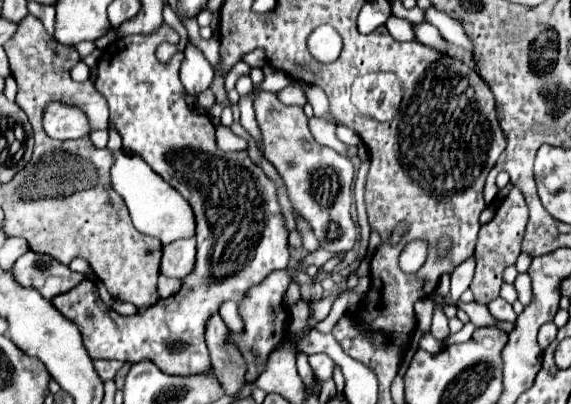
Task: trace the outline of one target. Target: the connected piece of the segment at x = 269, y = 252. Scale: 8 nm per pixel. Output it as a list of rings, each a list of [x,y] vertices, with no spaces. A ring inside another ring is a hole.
[[[164,22],[164,24],[162,24],[158,30],[154,30],[150,36],[138,34],[138,36],[128,36],[128,38],[120,38],[120,40],[112,42],[108,48],[104,48],[104,56],[102,56],[100,62],[98,62],[96,90],[98,90],[102,96],[106,96],[106,100],[108,100],[108,106],[110,106],[110,126],[114,126],[114,128],[120,132],[122,142],[124,142],[124,150],[140,156],[158,176],[162,176],[172,188],[176,188],[176,190],[186,198],[186,202],[192,206],[194,216],[196,216],[196,242],[198,242],[198,244],[196,244],[196,250],[198,250],[198,254],[196,254],[196,268],[194,268],[194,272],[192,272],[190,276],[184,278],[182,290],[180,290],[178,294],[174,294],[174,296],[170,296],[170,298],[164,298],[164,300],[158,300],[154,306],[150,306],[150,308],[146,308],[146,310],[142,310],[142,312],[136,312],[134,316],[120,316],[120,314],[114,312],[112,308],[108,308],[108,306],[102,302],[102,298],[98,296],[98,288],[94,286],[92,280],[82,280],[82,282],[76,284],[70,292],[64,292],[64,294],[56,296],[56,298],[52,300],[52,304],[56,306],[56,310],[58,310],[64,318],[68,318],[68,320],[72,320],[74,324],[78,324],[78,328],[80,328],[80,332],[82,332],[82,338],[84,338],[84,346],[88,348],[88,352],[90,352],[90,356],[92,356],[94,360],[98,360],[98,358],[108,358],[108,360],[122,360],[122,362],[130,362],[130,364],[140,362],[140,360],[152,360],[152,362],[154,362],[162,372],[166,372],[166,374],[188,376],[188,374],[198,374],[198,372],[208,372],[208,370],[210,370],[210,356],[208,356],[208,348],[206,348],[206,342],[204,342],[204,326],[206,326],[206,320],[208,320],[214,312],[218,312],[218,306],[220,306],[224,300],[240,302],[240,300],[244,298],[244,294],[246,294],[248,288],[252,288],[254,284],[262,282],[270,272],[280,270],[280,268],[286,268],[286,266],[288,266],[288,260],[290,260],[290,254],[288,254],[288,228],[286,228],[286,220],[284,220],[284,214],[282,214],[282,208],[280,208],[280,202],[278,202],[276,182],[270,180],[270,178],[262,172],[262,168],[258,168],[258,166],[248,158],[248,152],[246,152],[246,150],[242,150],[242,152],[222,152],[222,150],[216,146],[216,142],[214,142],[214,130],[212,130],[210,118],[204,116],[204,114],[192,114],[192,112],[188,110],[188,106],[186,106],[186,102],[184,102],[184,86],[182,86],[180,78],[178,78],[178,70],[180,70],[180,64],[182,64],[184,54],[182,54],[182,52],[176,52],[176,54],[170,58],[170,62],[166,62],[166,64],[162,64],[162,62],[156,58],[156,48],[158,48],[162,42],[178,44],[178,40],[180,40],[180,38],[178,38],[178,32]],[[86,312],[92,312],[92,318],[86,318]]]

